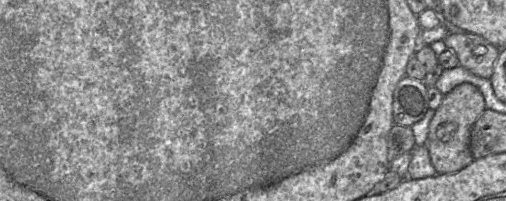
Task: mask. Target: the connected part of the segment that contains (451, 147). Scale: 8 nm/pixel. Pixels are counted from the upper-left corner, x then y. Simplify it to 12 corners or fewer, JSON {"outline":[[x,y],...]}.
{"outline":[[462,83],[444,95],[425,144],[438,174],[474,160],[470,135],[485,109]]}

